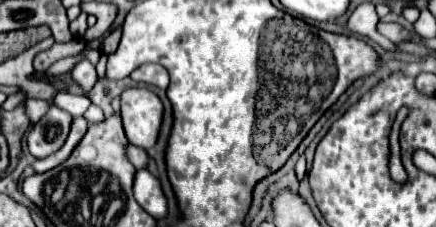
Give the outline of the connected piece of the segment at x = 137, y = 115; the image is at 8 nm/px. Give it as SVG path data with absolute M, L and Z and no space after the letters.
M127 89L121 93L121 117L129 143L141 149L155 147L163 123L163 103L149 89Z

